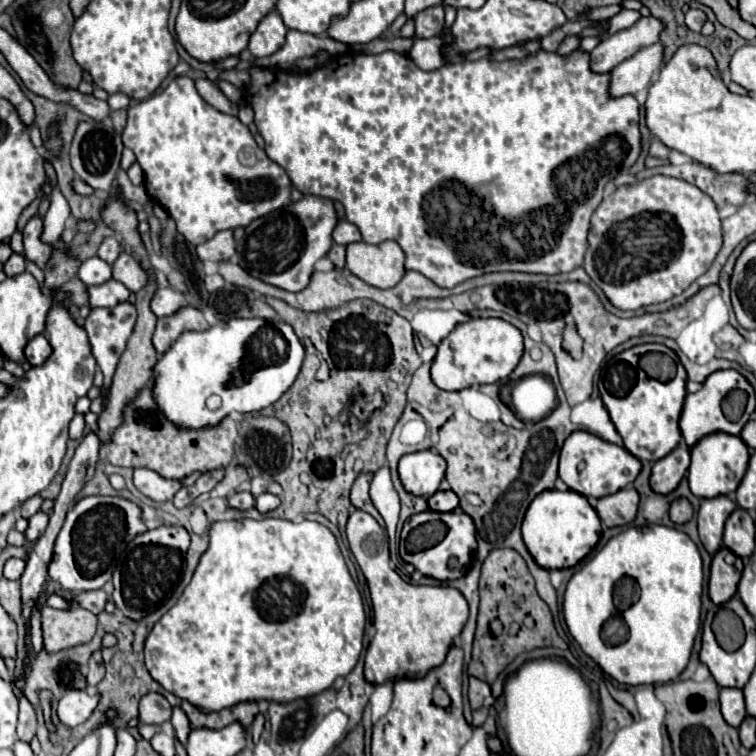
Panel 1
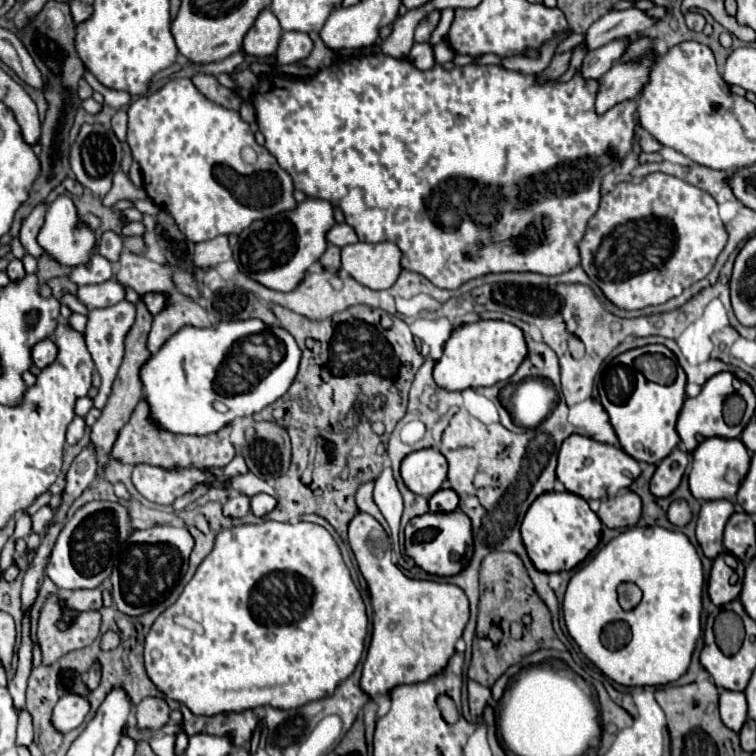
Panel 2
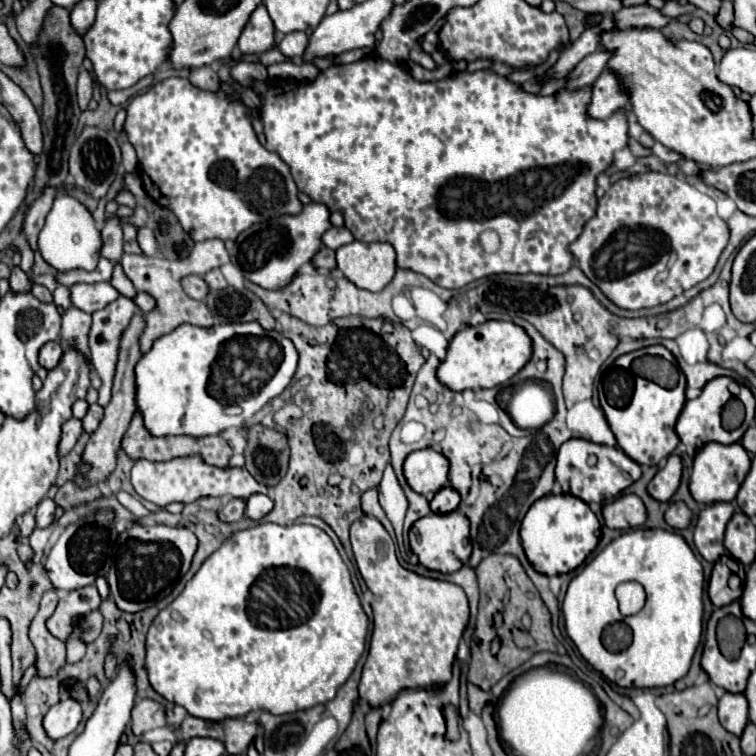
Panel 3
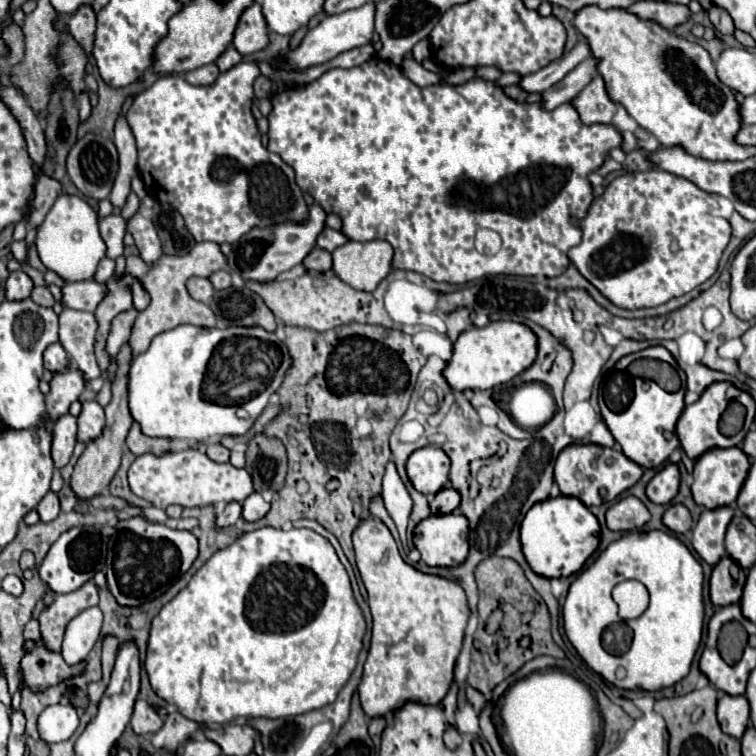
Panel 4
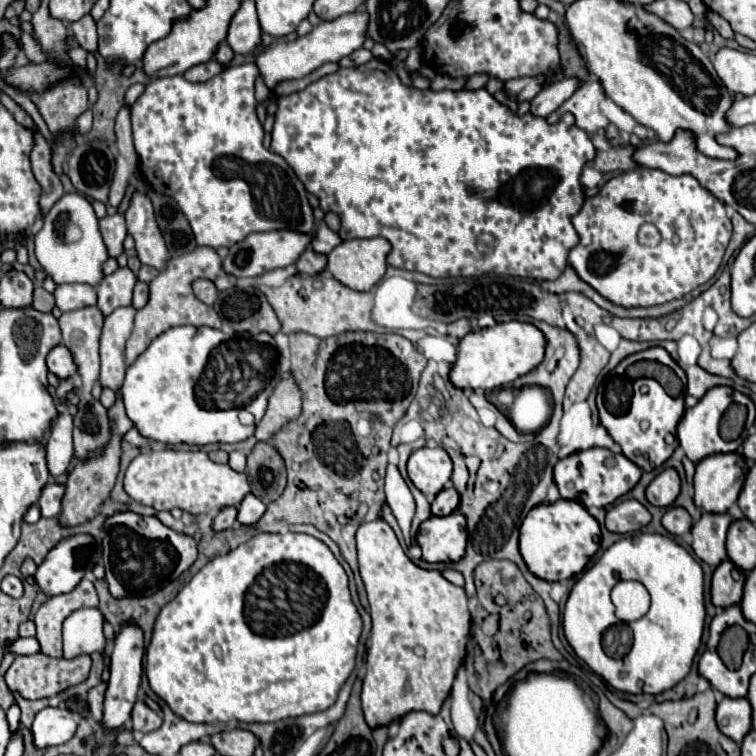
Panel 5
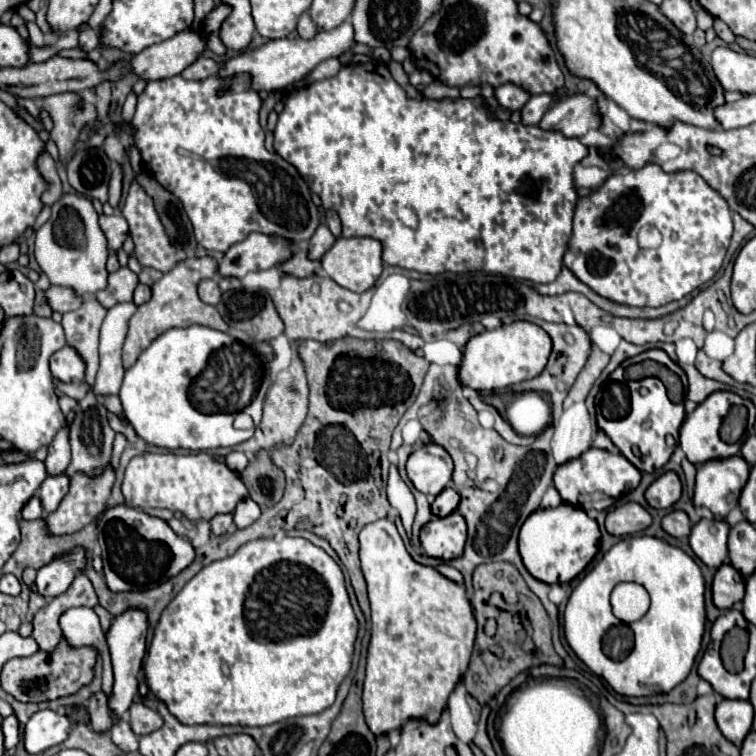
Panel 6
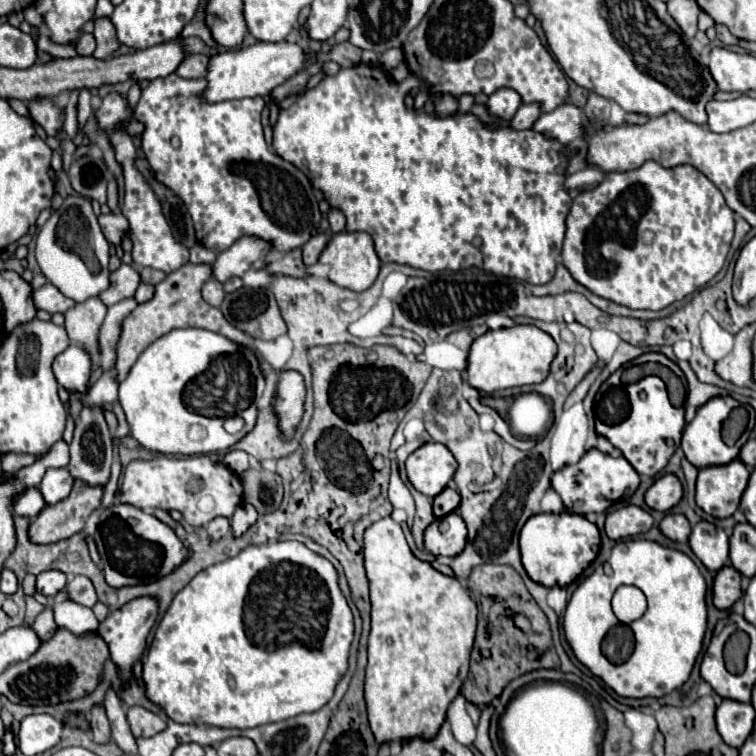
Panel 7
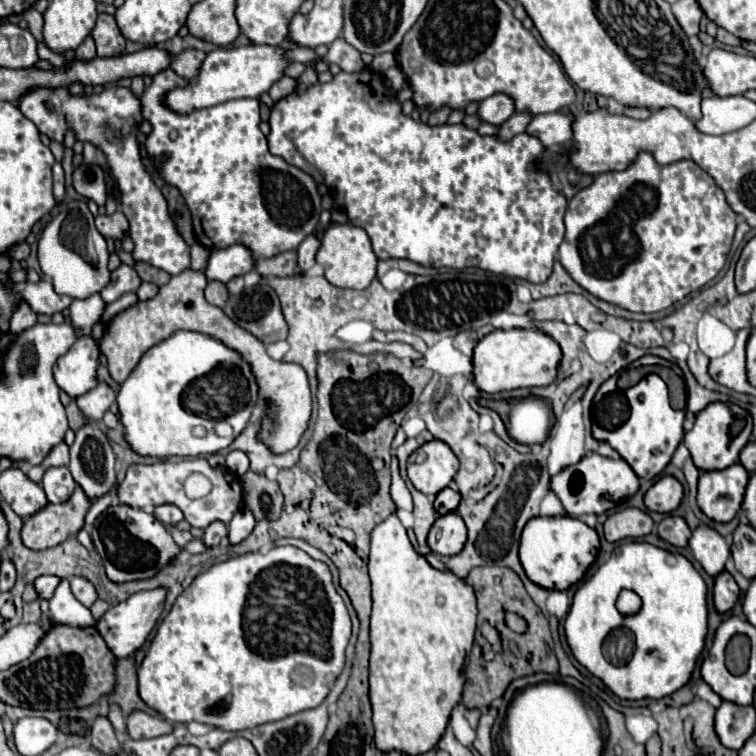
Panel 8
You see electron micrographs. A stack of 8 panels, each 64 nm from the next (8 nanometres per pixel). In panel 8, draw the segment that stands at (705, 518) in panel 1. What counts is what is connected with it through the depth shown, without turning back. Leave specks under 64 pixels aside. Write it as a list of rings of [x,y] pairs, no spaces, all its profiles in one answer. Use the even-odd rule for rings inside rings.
[[[700,524],[692,532],[690,550],[694,558],[700,562],[700,566],[706,570],[706,574],[710,576],[718,576],[724,570],[726,560],[730,556],[730,548],[726,546],[724,538],[706,524]]]

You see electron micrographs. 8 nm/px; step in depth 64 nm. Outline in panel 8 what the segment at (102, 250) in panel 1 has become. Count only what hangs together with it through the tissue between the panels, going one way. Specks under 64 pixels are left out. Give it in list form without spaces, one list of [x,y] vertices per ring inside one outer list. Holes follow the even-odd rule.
[[[118,210],[112,216],[96,216],[96,228],[102,236],[122,240],[128,234],[129,222],[126,216]]]

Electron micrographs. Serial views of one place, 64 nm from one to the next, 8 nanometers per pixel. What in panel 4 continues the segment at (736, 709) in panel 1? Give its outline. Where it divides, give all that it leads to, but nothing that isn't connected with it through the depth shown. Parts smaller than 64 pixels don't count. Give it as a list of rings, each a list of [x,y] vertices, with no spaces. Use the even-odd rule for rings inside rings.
[[[728,696],[718,702],[718,722],[724,734],[740,740],[750,722],[750,706],[744,696]]]

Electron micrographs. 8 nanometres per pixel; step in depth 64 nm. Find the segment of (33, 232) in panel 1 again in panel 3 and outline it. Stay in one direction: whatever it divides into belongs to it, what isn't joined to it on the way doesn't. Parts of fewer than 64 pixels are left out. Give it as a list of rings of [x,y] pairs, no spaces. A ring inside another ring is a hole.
[[[56,186],[44,188],[44,190],[42,190],[42,196],[36,198],[36,202],[30,206],[30,210],[28,210],[26,218],[24,218],[24,236],[28,238],[32,250],[38,248],[38,246],[36,246],[36,236],[38,236],[38,232],[42,230],[44,218],[46,218],[46,214],[50,212],[52,202],[54,202],[56,196],[58,196],[58,188],[56,188]]]

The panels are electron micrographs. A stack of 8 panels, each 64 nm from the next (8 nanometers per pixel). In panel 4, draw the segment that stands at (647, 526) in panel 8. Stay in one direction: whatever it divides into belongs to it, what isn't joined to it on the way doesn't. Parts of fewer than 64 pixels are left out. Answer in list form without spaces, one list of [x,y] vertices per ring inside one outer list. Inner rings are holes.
[[[626,496],[606,510],[606,526],[616,532],[630,532],[642,528],[648,520],[650,512],[636,496]]]

